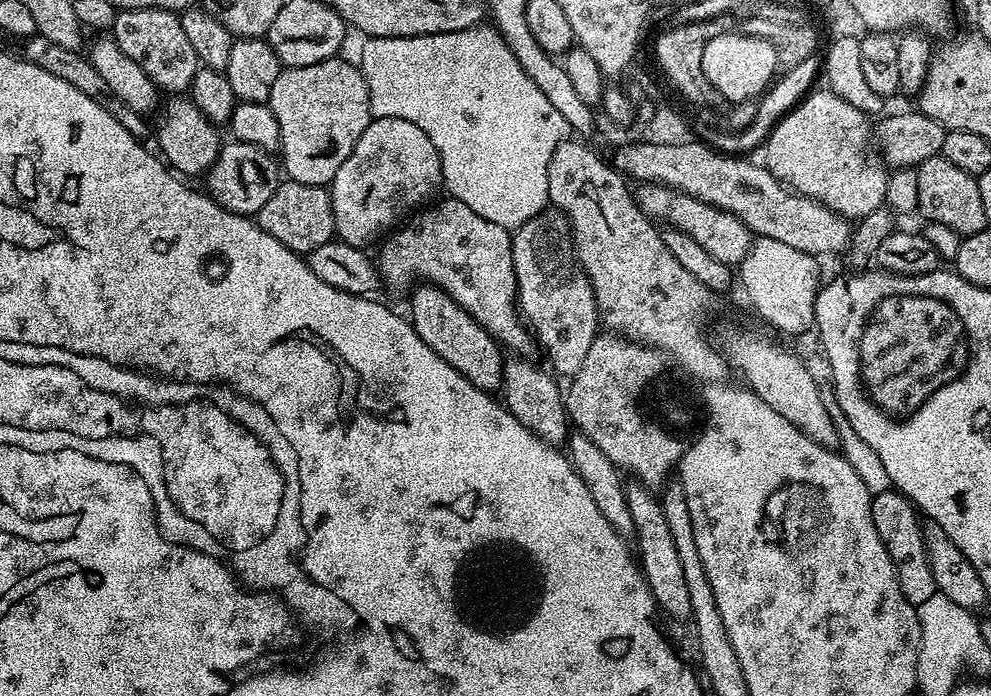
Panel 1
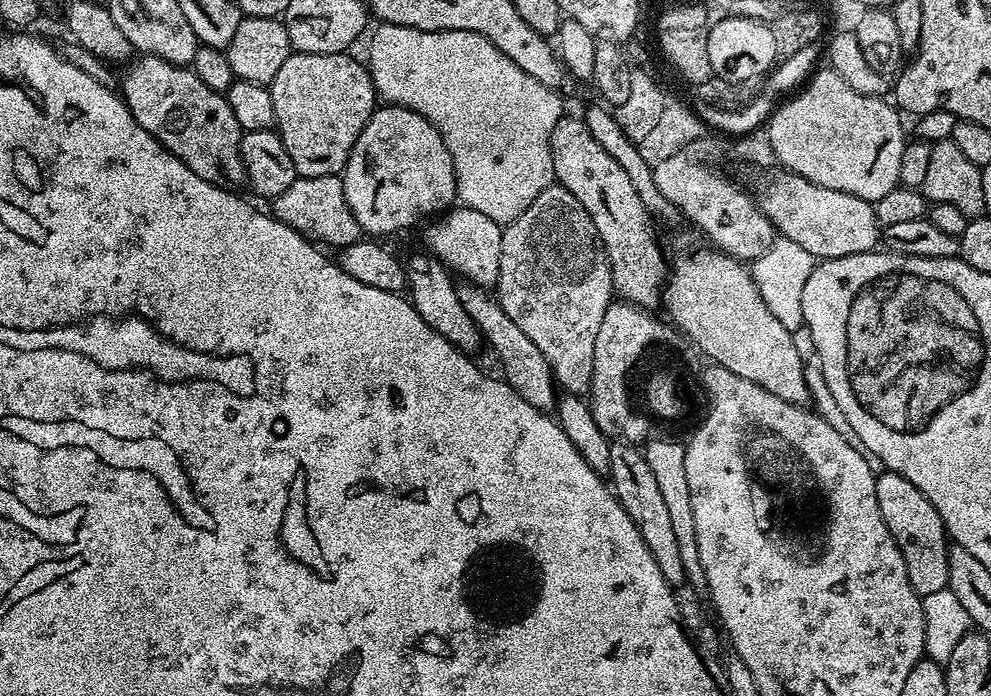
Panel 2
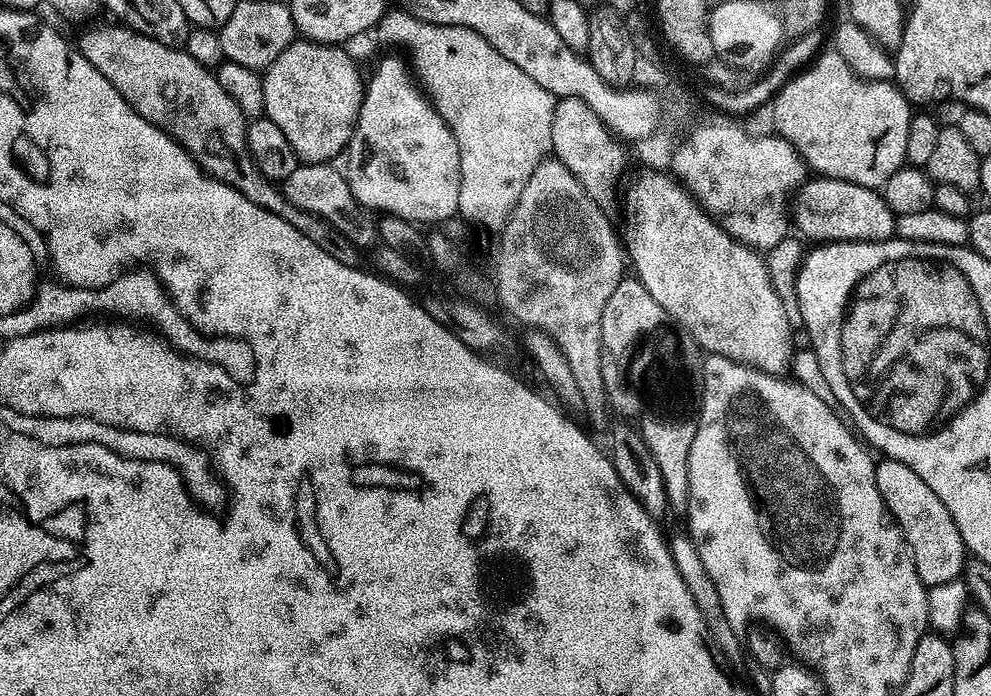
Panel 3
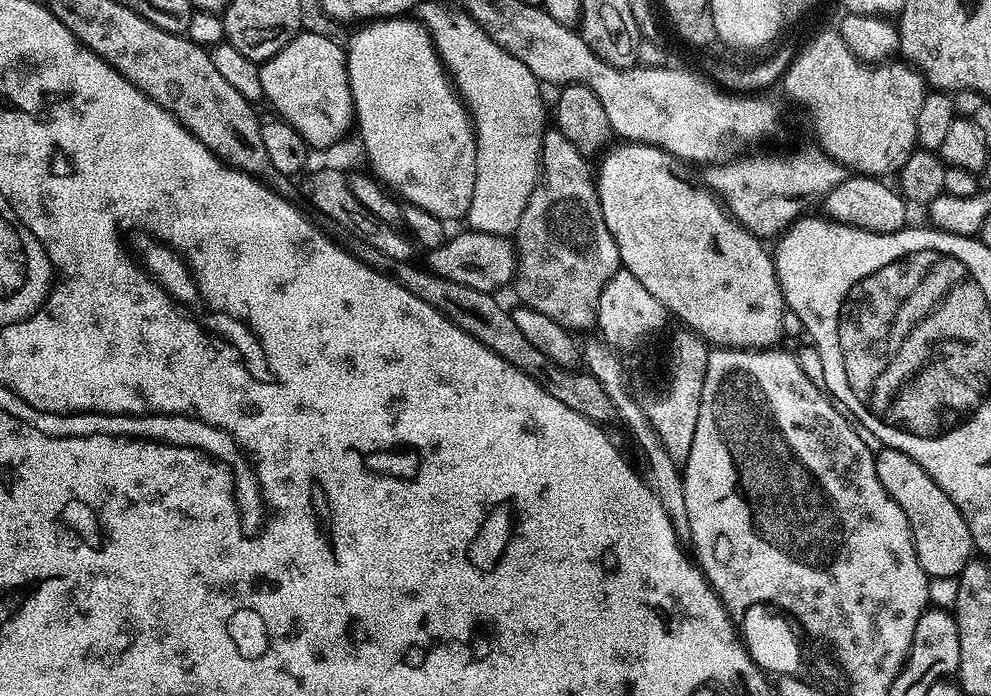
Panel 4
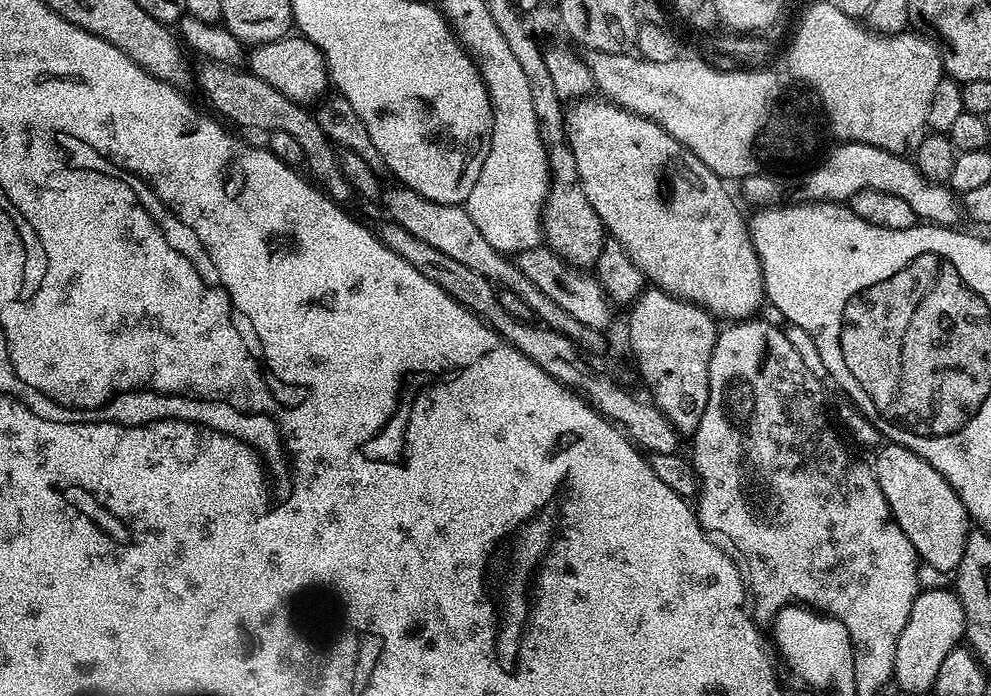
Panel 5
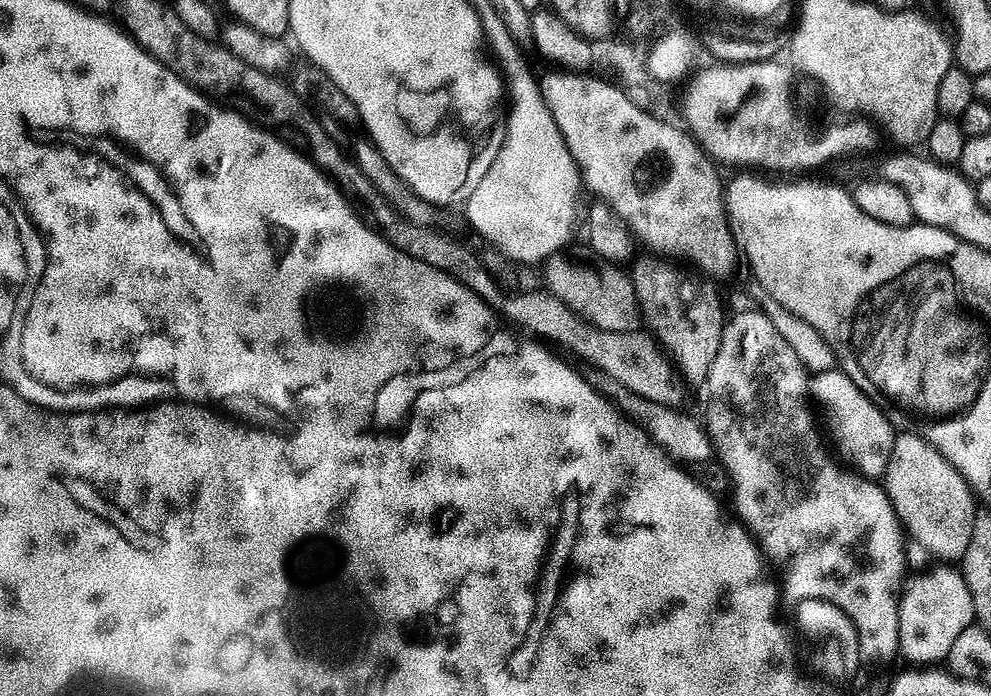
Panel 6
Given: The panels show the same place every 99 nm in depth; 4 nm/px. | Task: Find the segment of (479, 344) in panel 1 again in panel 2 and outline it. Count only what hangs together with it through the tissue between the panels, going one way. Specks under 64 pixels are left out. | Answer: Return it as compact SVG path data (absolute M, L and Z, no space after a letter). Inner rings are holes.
M424 250L414 253L409 260L405 259L403 265L408 279L406 292L412 305L418 310L422 322L426 322L442 338L455 344L461 352L472 354L479 344L481 346L482 337L479 327L471 320L470 315L466 314L465 307L458 300L457 281L454 279L453 273L445 268L444 264L435 256Z

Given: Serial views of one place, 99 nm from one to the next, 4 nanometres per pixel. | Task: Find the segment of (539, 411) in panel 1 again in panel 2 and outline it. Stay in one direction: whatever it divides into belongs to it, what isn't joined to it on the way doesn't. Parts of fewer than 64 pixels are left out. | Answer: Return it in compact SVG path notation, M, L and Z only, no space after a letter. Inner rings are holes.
M464 280L456 285L458 300L462 306L465 307L466 314L469 314L471 320L479 327L481 337L485 340L485 343L489 343L491 348L498 353L500 366L502 368L502 373L500 374L504 382L514 389L515 392L519 394L519 397L528 402L530 406L534 406L535 409L540 411L551 411L556 404L556 383L552 375L552 368L549 366L549 363L546 362L545 355L542 354L538 346L535 346L534 342L511 321L510 316L502 310L499 301L493 295L491 297L487 292L489 291L485 287L476 285L471 281Z

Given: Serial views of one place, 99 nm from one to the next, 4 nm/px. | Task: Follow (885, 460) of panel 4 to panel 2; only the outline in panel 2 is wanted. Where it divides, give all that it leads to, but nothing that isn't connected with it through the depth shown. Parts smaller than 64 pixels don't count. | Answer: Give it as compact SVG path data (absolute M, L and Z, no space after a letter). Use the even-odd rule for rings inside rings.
M881 471L876 478L876 497L878 510L882 510L882 518L886 522L886 530L894 538L898 550L902 550L902 558L906 562L906 574L910 578L910 586L919 596L934 594L948 586L948 545L950 537L944 530L944 523L934 510L930 498L914 486L906 478L896 472Z

